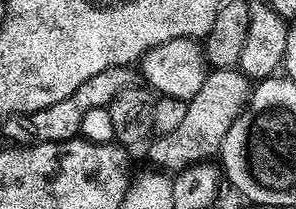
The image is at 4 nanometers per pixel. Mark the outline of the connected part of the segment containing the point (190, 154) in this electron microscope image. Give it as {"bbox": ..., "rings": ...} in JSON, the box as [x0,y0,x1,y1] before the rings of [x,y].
{"bbox":[150,68,252,171],"rings":[[[238,68],[211,69],[201,91],[197,91],[197,95],[193,95],[187,102],[186,114],[177,129],[167,136],[156,136],[150,142],[151,161],[155,164],[152,166],[178,171],[206,162],[203,160],[206,159],[207,153],[214,154],[218,150],[229,127],[233,127],[233,123],[246,109],[252,88],[252,78],[247,77]]]}

